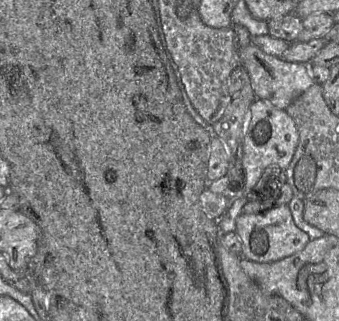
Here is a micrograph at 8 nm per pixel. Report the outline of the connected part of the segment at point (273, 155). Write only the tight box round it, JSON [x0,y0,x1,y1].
[242,99,299,197]

